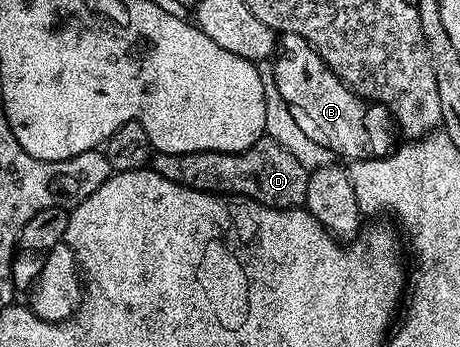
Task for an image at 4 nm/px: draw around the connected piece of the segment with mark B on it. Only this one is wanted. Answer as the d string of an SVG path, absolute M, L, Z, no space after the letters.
M285 35L283 46L280 48L276 59L277 64L273 67L271 82L276 85L277 91L283 97L285 104L292 107L296 112L295 122L298 123L299 129L303 129L303 133L307 133L307 137L311 137L311 141L316 141L317 144L323 145L334 156L342 155L345 161L378 159L394 150L395 143L389 140L389 127L391 131L389 112L381 105L367 106L366 100L362 99L360 95L356 95L354 91L350 91L349 86L322 61L319 53L315 53L312 45L307 41L303 41L303 37Z

